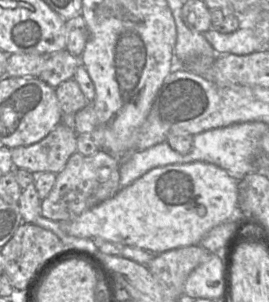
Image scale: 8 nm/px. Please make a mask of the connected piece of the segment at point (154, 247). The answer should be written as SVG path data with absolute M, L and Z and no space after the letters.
M195 161L185 164L168 164L156 167L133 183L120 190L111 198L85 211L64 224L64 231L78 238L99 237L117 245L146 250L152 254L199 245L202 238L214 227L241 217L238 214L238 181L222 168Z

